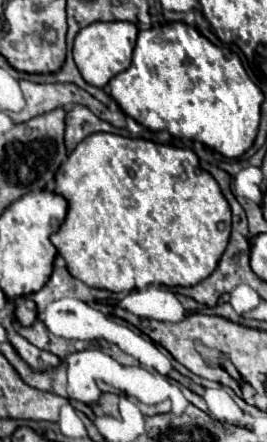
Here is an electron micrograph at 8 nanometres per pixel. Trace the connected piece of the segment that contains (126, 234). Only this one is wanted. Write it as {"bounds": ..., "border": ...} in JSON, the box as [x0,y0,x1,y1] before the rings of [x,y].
{"bounds":[51,132,231,292],"border":[[[97,132],[79,142],[61,164],[55,174],[55,192],[67,198],[69,210],[51,242],[65,258],[69,272],[93,288],[131,292],[151,284],[195,286],[215,270],[229,242],[231,208],[215,178],[201,168],[199,156],[189,148]]]}

